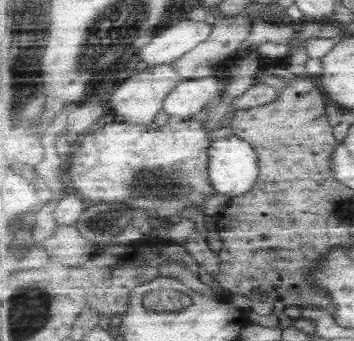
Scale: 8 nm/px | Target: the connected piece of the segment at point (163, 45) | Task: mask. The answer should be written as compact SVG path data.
M190 18L170 26L142 46L139 54L141 62L147 62L149 66L176 64L183 56L209 40L213 30L214 26L207 22Z

